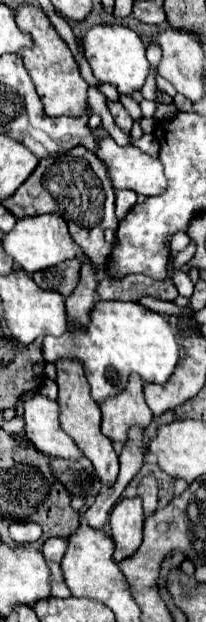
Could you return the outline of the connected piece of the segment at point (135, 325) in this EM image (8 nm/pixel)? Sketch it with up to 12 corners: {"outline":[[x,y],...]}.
{"outline":[[97,302],[85,334],[47,336],[79,358],[95,402],[135,372],[167,384],[177,330],[137,302]]}

